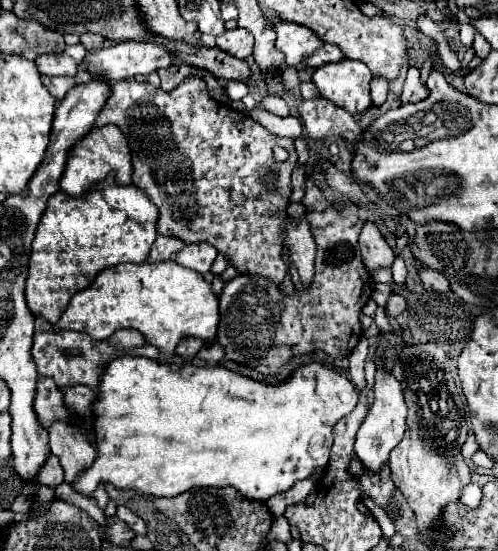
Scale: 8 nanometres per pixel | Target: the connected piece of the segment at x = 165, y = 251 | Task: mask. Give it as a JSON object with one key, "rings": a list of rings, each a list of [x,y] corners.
{"rings":[[[157,236],[153,246],[151,246],[151,254],[147,262],[163,262],[173,258],[181,248],[185,246],[185,242],[181,242],[181,238],[173,238],[173,236]]]}

